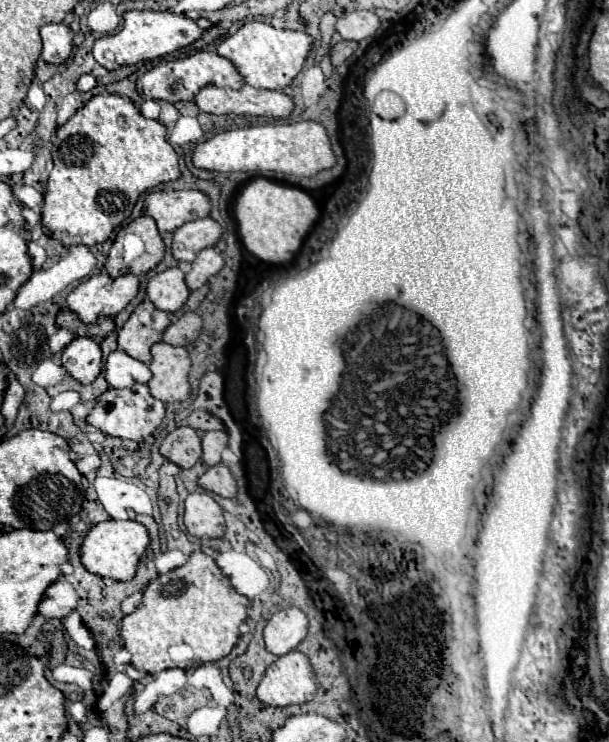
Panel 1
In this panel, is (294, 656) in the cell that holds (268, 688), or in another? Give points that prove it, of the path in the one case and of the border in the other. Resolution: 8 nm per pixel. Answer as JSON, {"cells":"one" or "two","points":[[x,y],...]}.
{"cells":"one","points":[[286,676]]}

